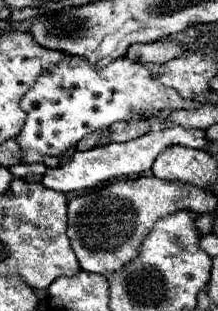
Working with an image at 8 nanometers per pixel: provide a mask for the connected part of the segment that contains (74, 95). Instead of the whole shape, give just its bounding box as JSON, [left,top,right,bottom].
[16,55,198,165]

